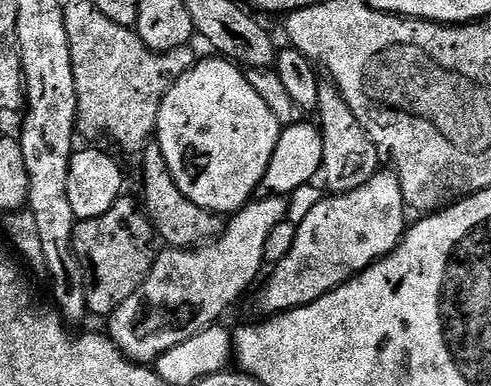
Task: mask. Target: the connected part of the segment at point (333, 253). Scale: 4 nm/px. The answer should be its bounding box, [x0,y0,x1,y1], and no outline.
[262,170,408,314]

